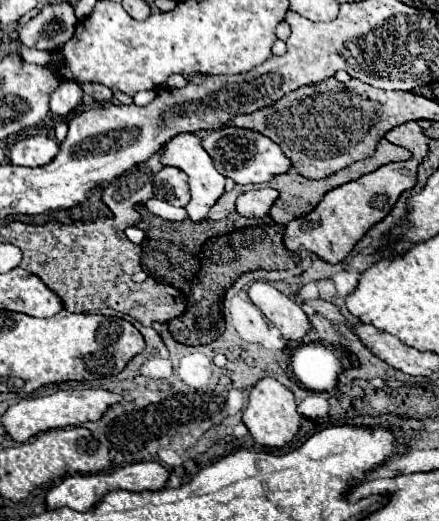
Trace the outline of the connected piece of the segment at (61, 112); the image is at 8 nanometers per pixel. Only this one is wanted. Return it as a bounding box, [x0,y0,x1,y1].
[50,83,84,117]

